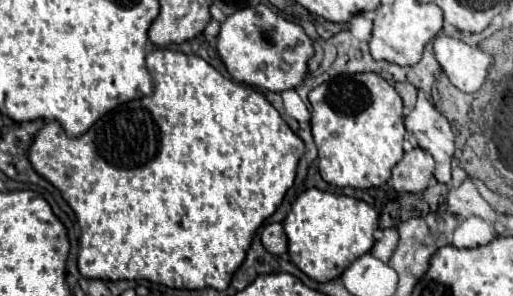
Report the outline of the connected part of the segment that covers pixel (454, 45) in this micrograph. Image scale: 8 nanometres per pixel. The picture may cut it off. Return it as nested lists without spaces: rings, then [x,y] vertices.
[[[441,35],[433,43],[435,59],[449,77],[449,81],[463,93],[475,93],[493,63],[493,57],[483,53],[479,47],[471,47],[461,39]]]

